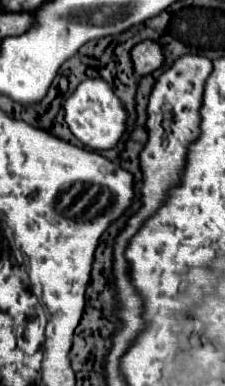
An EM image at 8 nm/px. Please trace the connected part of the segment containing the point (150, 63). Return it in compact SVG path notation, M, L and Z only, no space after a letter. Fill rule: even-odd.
M145 40L145 42L139 42L131 50L131 60L133 60L135 74L147 76L163 64L163 50L157 42L147 42Z

